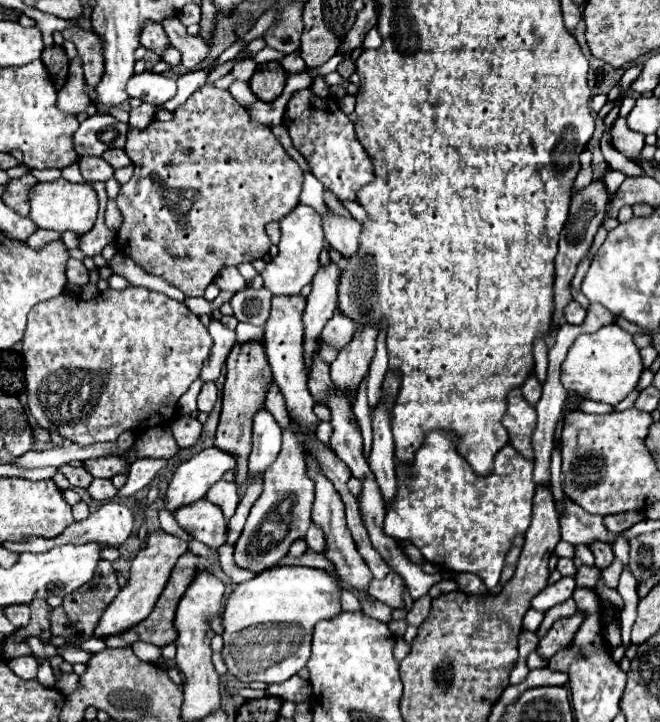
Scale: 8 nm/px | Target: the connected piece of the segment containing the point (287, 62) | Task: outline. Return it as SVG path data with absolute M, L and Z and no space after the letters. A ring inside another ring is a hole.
M300 51L286 55L281 61L280 64L284 67L285 71L288 71L289 74L296 73L296 71L302 71L306 69L304 67L304 61L300 58Z

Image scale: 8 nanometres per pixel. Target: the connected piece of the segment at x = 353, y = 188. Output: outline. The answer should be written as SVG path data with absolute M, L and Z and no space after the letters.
M312 89L296 91L286 105L282 125L288 129L294 147L306 157L310 171L338 201L356 201L358 189L374 179L374 159L358 143L354 123L340 111L336 97L322 99Z

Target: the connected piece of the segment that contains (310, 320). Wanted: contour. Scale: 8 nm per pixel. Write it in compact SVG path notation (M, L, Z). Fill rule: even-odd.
M336 263L320 265L312 279L312 291L306 297L304 309L304 357L306 357L306 371L308 371L308 355L316 349L316 341L322 333L328 315L338 305L338 285L340 285L342 269Z

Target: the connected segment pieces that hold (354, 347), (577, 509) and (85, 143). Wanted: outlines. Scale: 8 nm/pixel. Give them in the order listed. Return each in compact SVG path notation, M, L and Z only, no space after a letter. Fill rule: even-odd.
M374 325L358 327L354 331L352 341L344 349L340 349L338 359L330 365L332 379L336 379L340 387L346 387L350 395L356 395L356 389L370 367L376 335L378 335L378 327Z
M568 497L562 499L560 527L562 527L562 539L572 545L578 545L578 543L588 545L596 539L598 541L612 541L612 535L606 531L602 517L584 511L580 505L576 505Z
M92 115L82 121L80 129L74 133L74 151L80 157L100 157L110 147L124 147L126 129L128 125L112 115Z

